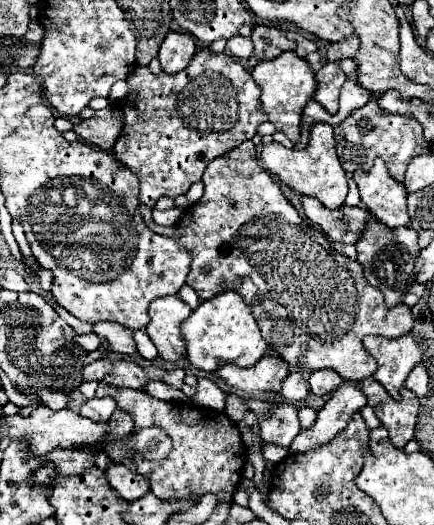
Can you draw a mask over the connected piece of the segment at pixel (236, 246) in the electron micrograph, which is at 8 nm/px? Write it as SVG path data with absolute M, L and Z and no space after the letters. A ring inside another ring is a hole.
M243 141L227 155L217 157L211 165L207 165L201 181L205 183L205 195L197 203L189 205L179 223L173 227L157 225L151 217L151 207L139 207L151 231L175 237L179 245L193 255L187 285L193 287L201 299L211 299L223 291L239 293L261 327L267 345L293 369L333 369L343 375L343 379L355 383L369 379L377 371L377 363L363 349L363 337L383 335L393 339L409 333L413 327L411 309L403 303L387 309L383 293L369 285L363 277L363 267L343 253L337 253L319 229L299 217L297 209L283 197L275 179L259 165L253 141Z

